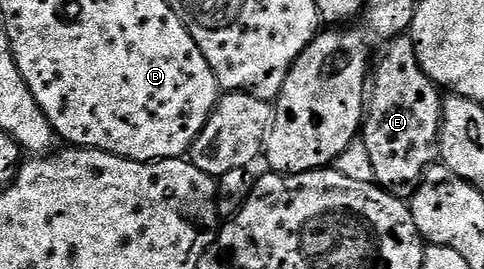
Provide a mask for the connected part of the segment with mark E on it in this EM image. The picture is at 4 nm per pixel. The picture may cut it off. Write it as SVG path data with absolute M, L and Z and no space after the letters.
M401 36L387 43L370 70L370 93L362 127L362 141L370 152L375 183L387 194L411 199L428 167L439 159L443 107L441 87L422 72L411 37Z

